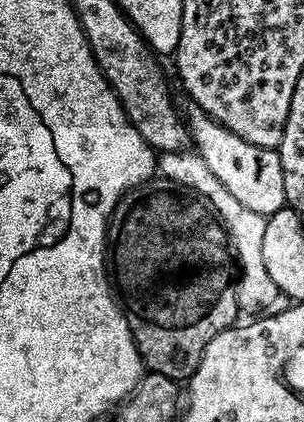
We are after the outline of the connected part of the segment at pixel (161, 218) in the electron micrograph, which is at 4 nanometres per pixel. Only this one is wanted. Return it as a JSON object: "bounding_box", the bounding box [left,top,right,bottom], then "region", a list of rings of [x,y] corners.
{"bounding_box":[106,179,239,379],"region":[[[151,179],[145,182],[141,188],[131,189],[129,193],[125,193],[119,199],[114,213],[110,216],[110,224],[106,227],[106,264],[112,274],[117,300],[128,319],[128,327],[134,336],[143,366],[151,373],[159,373],[175,379],[189,379],[200,363],[204,347],[208,347],[208,343],[212,343],[212,339],[216,335],[220,335],[220,331],[229,329],[239,320],[238,290],[235,288],[236,265],[232,260],[232,246],[228,240],[226,227],[218,218],[218,213],[212,207],[209,199],[201,197],[192,187],[184,187],[180,183],[172,183],[165,179]]]}

